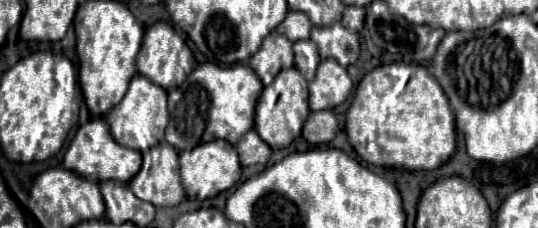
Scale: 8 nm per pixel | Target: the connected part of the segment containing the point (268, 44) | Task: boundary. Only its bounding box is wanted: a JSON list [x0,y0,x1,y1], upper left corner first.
[249,32,295,86]

